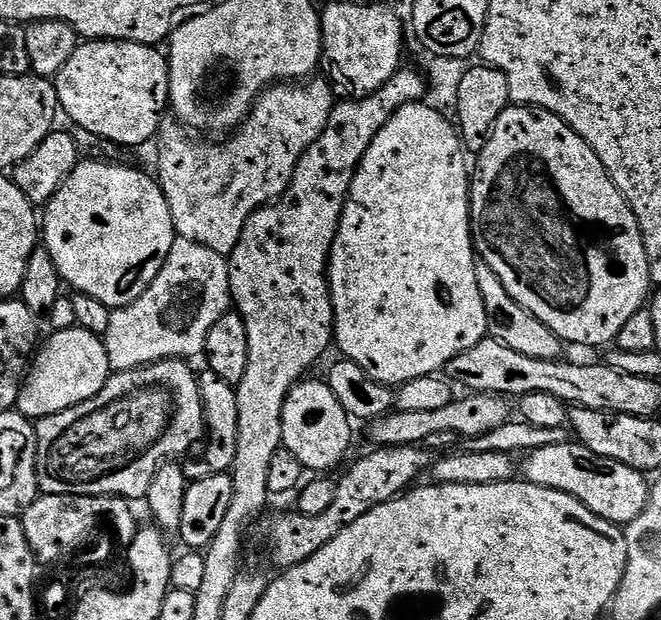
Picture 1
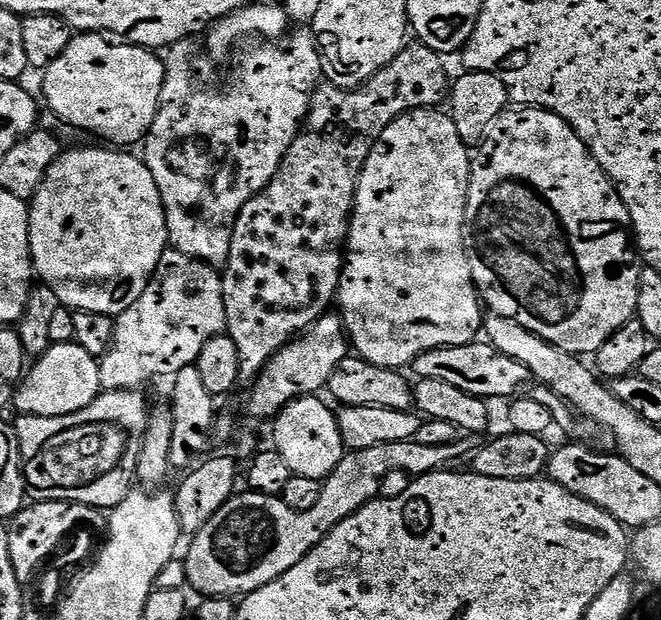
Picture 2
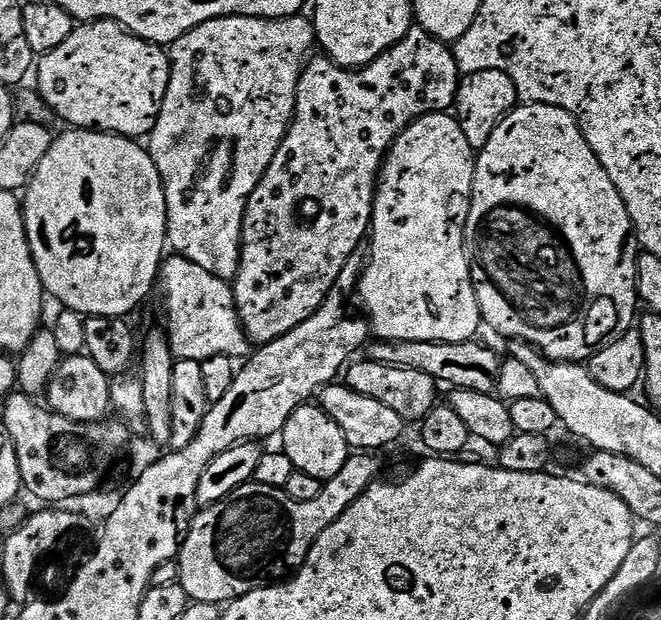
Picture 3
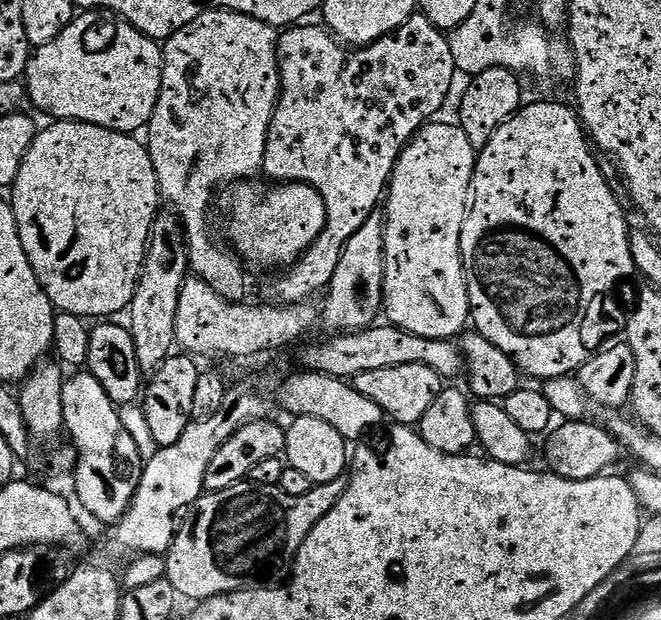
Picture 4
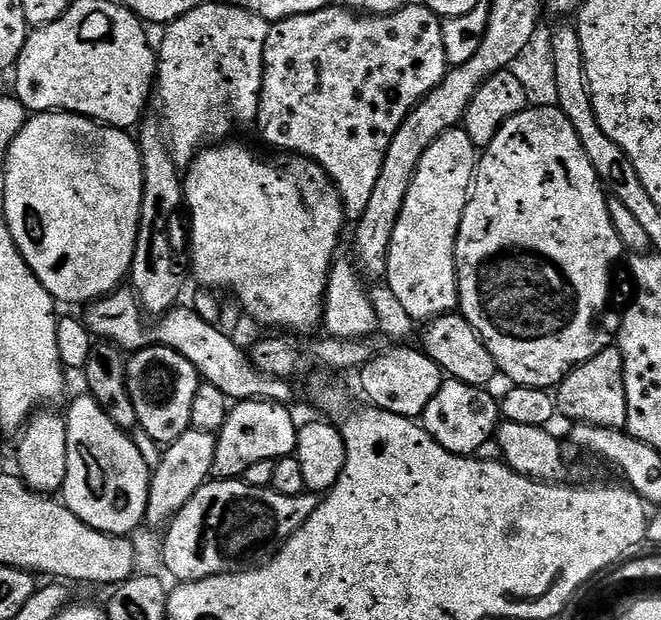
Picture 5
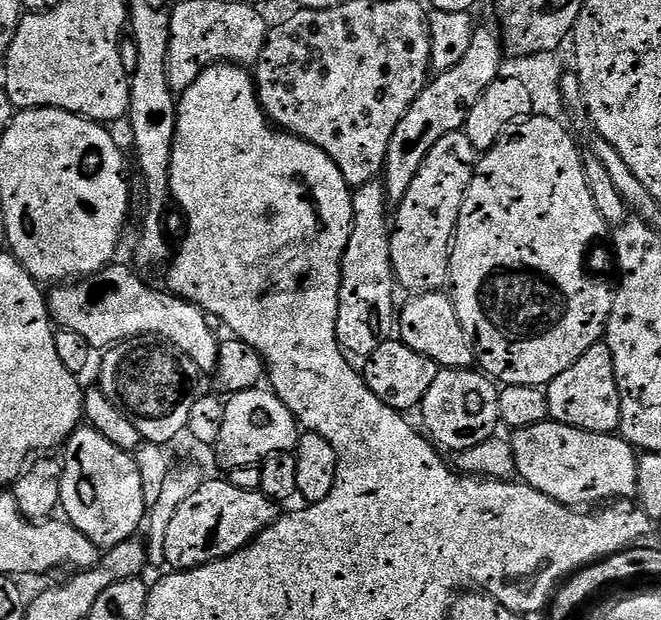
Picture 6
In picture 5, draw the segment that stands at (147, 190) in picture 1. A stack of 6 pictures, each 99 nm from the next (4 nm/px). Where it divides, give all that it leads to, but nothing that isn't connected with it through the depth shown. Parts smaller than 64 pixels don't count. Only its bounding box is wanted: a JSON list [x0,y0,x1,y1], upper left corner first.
[2,112,144,306]

